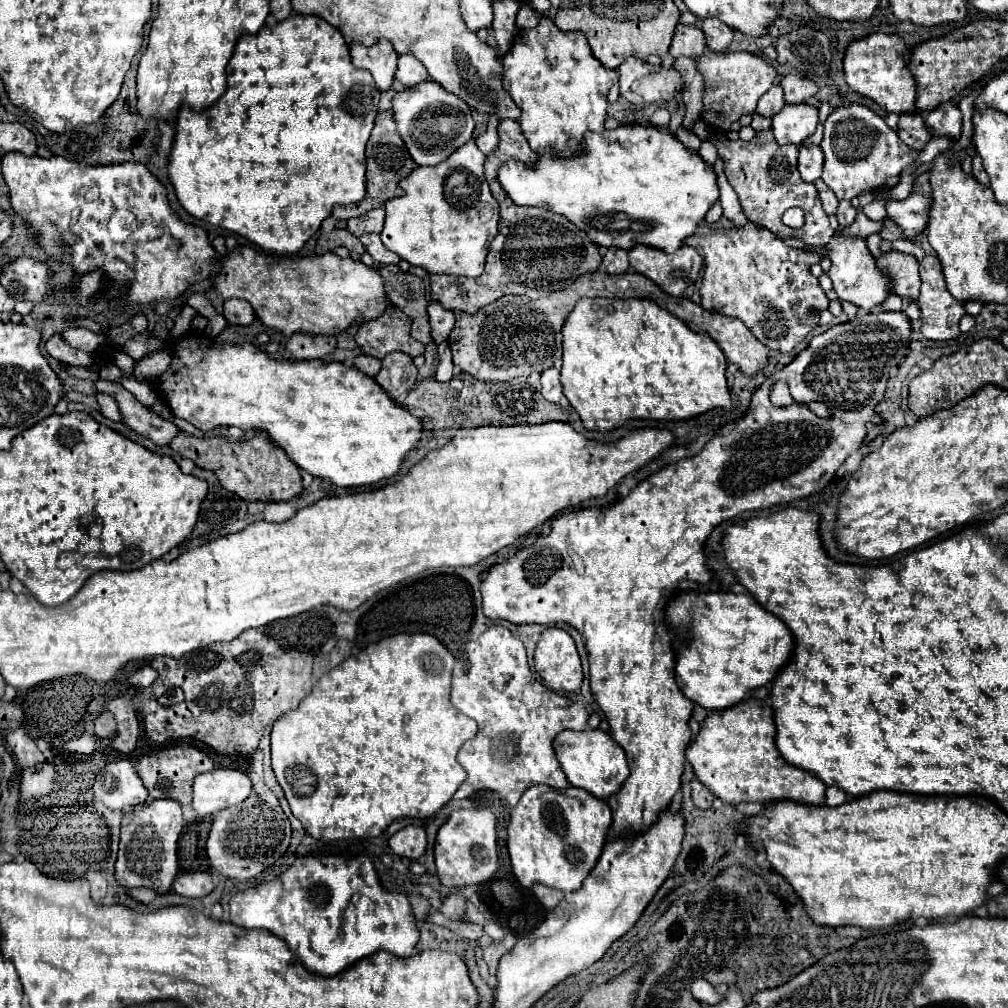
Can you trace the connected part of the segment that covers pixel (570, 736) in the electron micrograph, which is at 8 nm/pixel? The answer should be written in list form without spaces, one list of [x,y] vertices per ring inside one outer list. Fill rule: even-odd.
[[[587,729],[587,731],[563,731],[555,739],[555,753],[561,763],[561,769],[565,771],[569,783],[573,787],[585,789],[597,799],[609,799],[615,795],[625,779],[629,777],[629,765],[625,751],[621,745],[613,741],[613,737],[601,729]]]

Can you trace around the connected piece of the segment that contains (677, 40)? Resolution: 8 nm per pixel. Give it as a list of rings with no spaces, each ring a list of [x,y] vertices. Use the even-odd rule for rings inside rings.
[[[677,25],[675,37],[669,48],[669,54],[678,57],[699,57],[705,51],[705,35],[697,25]]]

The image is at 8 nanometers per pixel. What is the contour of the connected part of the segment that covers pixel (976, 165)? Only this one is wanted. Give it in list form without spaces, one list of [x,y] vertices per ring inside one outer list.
[[[979,155],[973,157],[973,177],[975,177],[979,183],[983,183],[983,185],[989,183],[989,177],[987,177],[987,173],[985,173],[985,169],[983,169],[983,163],[981,163],[981,157],[979,157]]]

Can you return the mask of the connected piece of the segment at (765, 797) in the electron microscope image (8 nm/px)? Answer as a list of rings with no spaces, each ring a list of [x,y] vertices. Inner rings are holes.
[[[749,697],[735,707],[723,709],[723,711],[711,711],[707,719],[701,723],[701,731],[697,739],[687,747],[687,761],[693,765],[695,775],[699,781],[713,791],[719,799],[723,799],[729,805],[737,803],[769,803],[769,801],[779,801],[779,799],[791,799],[797,803],[809,803],[809,805],[825,805],[825,785],[819,781],[815,775],[807,773],[805,769],[789,765],[777,745],[775,745],[775,719],[773,719],[773,707],[769,701],[759,701],[755,697]]]

